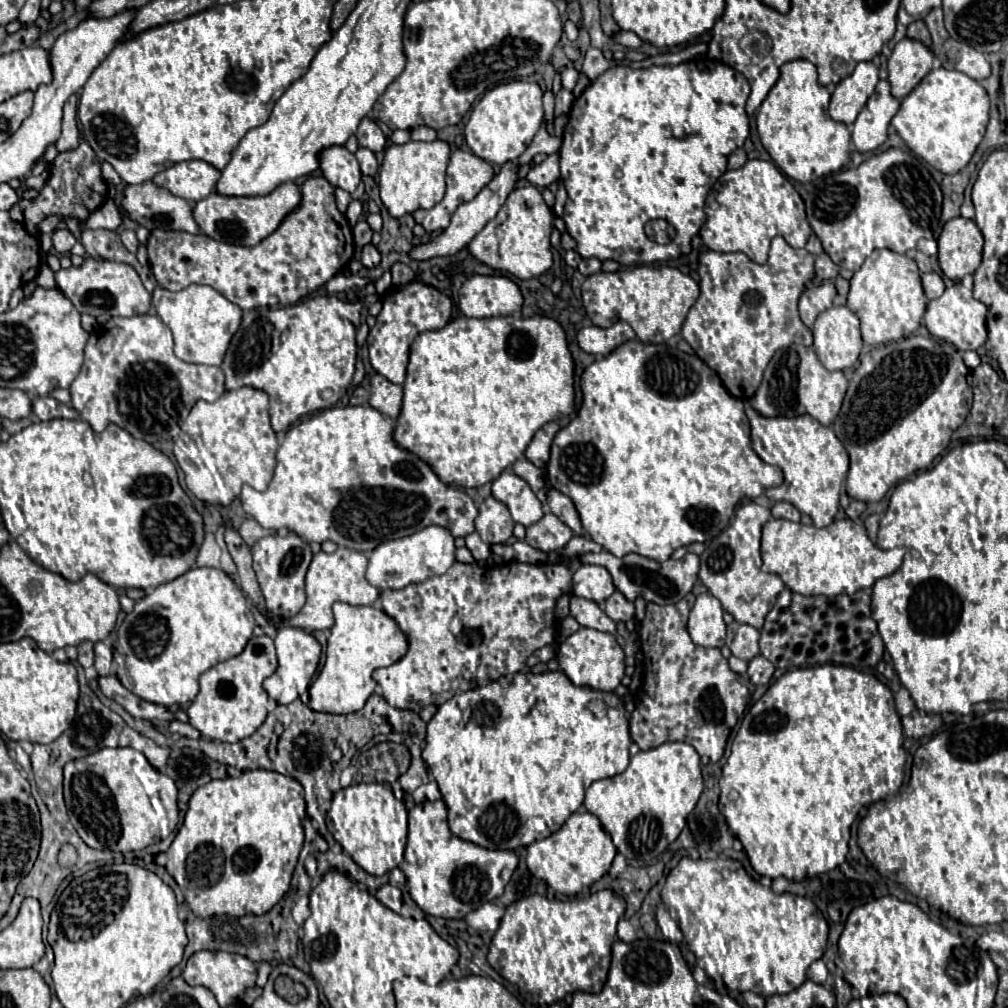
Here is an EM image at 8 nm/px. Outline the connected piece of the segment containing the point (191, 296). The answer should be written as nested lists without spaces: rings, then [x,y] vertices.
[[[196,283],[178,293],[166,291],[164,287],[156,287],[152,293],[152,305],[174,335],[176,357],[180,357],[186,363],[220,365],[230,345],[230,339],[238,331],[242,319],[242,309],[238,305],[228,301],[222,293],[214,291],[212,287]]]

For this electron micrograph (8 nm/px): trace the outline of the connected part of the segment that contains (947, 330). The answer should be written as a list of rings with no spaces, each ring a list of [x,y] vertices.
[[[960,283],[948,287],[942,297],[928,301],[924,313],[924,325],[932,333],[932,337],[942,339],[946,343],[956,345],[960,351],[976,351],[986,341],[986,305],[972,297],[972,291],[962,287]]]

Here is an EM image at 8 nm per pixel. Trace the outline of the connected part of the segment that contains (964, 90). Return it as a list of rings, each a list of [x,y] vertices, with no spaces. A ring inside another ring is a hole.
[[[944,67],[932,69],[902,99],[900,111],[892,117],[892,127],[918,157],[942,173],[958,173],[972,159],[988,125],[990,99],[986,89],[972,77]]]

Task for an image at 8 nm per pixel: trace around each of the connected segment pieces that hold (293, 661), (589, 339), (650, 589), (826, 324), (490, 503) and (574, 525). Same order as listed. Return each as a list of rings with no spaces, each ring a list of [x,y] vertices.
[[[296,627],[278,629],[274,643],[276,643],[278,667],[268,679],[264,679],[262,685],[264,685],[264,691],[268,693],[268,697],[272,697],[276,703],[286,705],[286,703],[292,703],[294,699],[298,699],[304,691],[308,691],[310,679],[314,677],[318,663],[320,663],[322,647],[310,633],[306,633],[304,629],[296,629]]]
[[[614,323],[608,329],[602,327],[582,327],[578,331],[578,345],[582,351],[592,355],[608,355],[614,347],[622,345],[624,341],[636,339],[632,327],[628,323]]]
[[[608,551],[602,553],[584,553],[578,559],[572,559],[572,563],[588,563],[588,565],[602,565],[608,569],[608,573],[614,579],[614,585],[620,593],[624,593],[626,599],[634,601],[636,597],[644,597],[646,601],[658,603],[658,605],[668,605],[668,603],[678,603],[686,593],[692,591],[696,579],[698,579],[698,569],[700,569],[700,559],[694,553],[686,553],[682,559],[668,559],[664,563],[646,559],[636,553],[628,553],[624,557],[616,557]]]
[[[830,307],[812,327],[814,351],[828,371],[842,371],[858,361],[862,349],[860,321],[848,307]]]
[[[486,497],[478,507],[476,531],[488,545],[506,543],[512,537],[514,521],[510,519],[510,511],[506,511],[504,503],[498,503],[494,497]]]
[[[550,487],[550,489],[548,489],[548,507],[550,507],[550,511],[552,511],[558,519],[562,519],[576,535],[582,533],[582,523],[580,523],[580,517],[578,517],[578,513],[576,513],[576,507],[574,507],[574,503],[572,503],[570,497],[566,497],[566,495],[562,495],[560,491],[556,491],[554,487]]]

